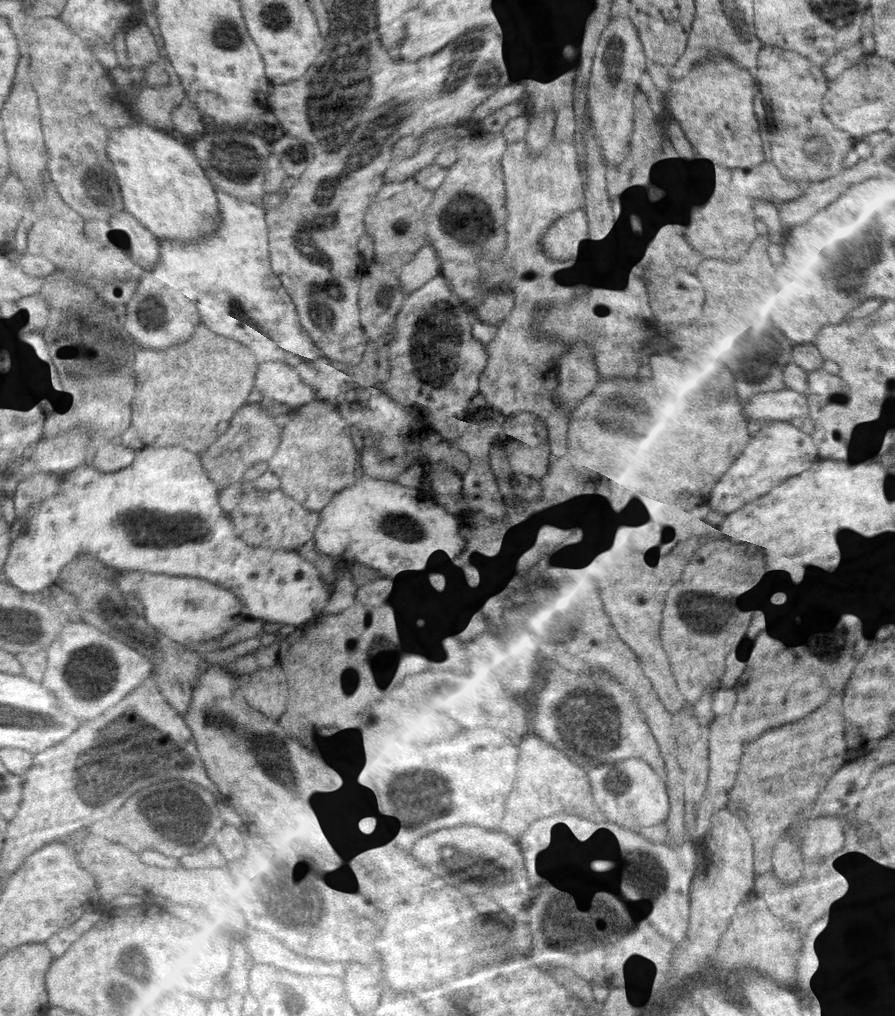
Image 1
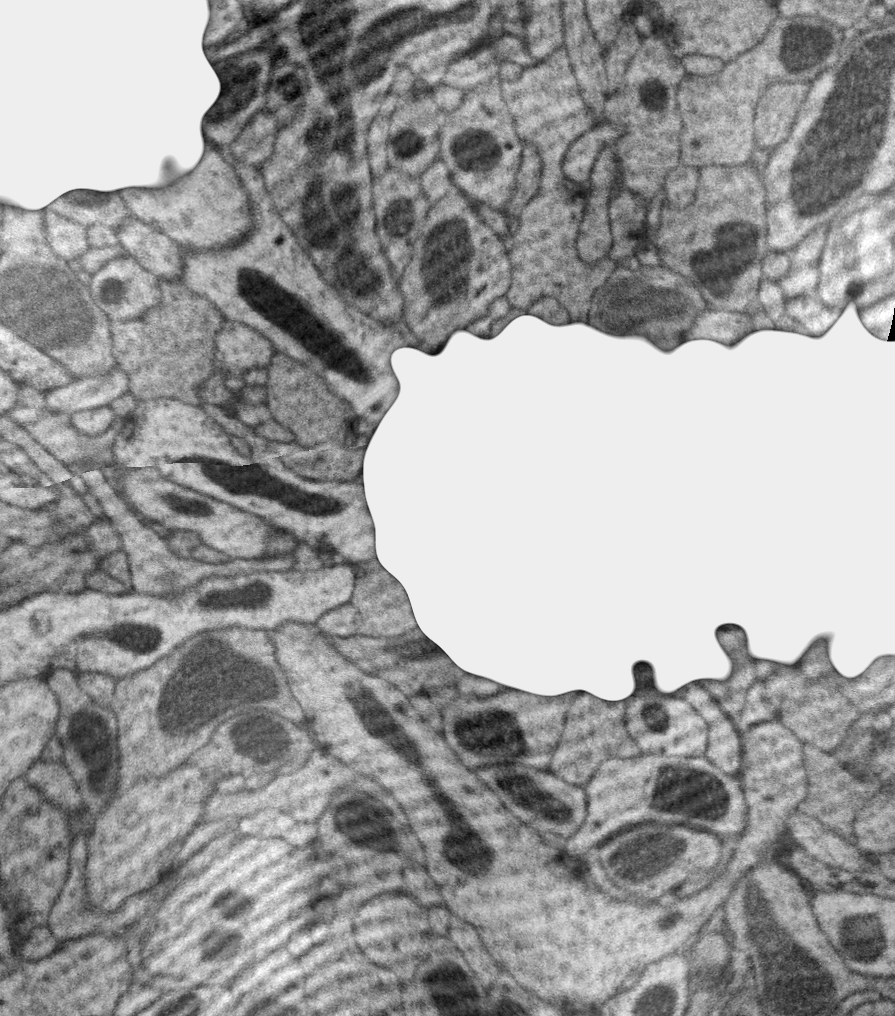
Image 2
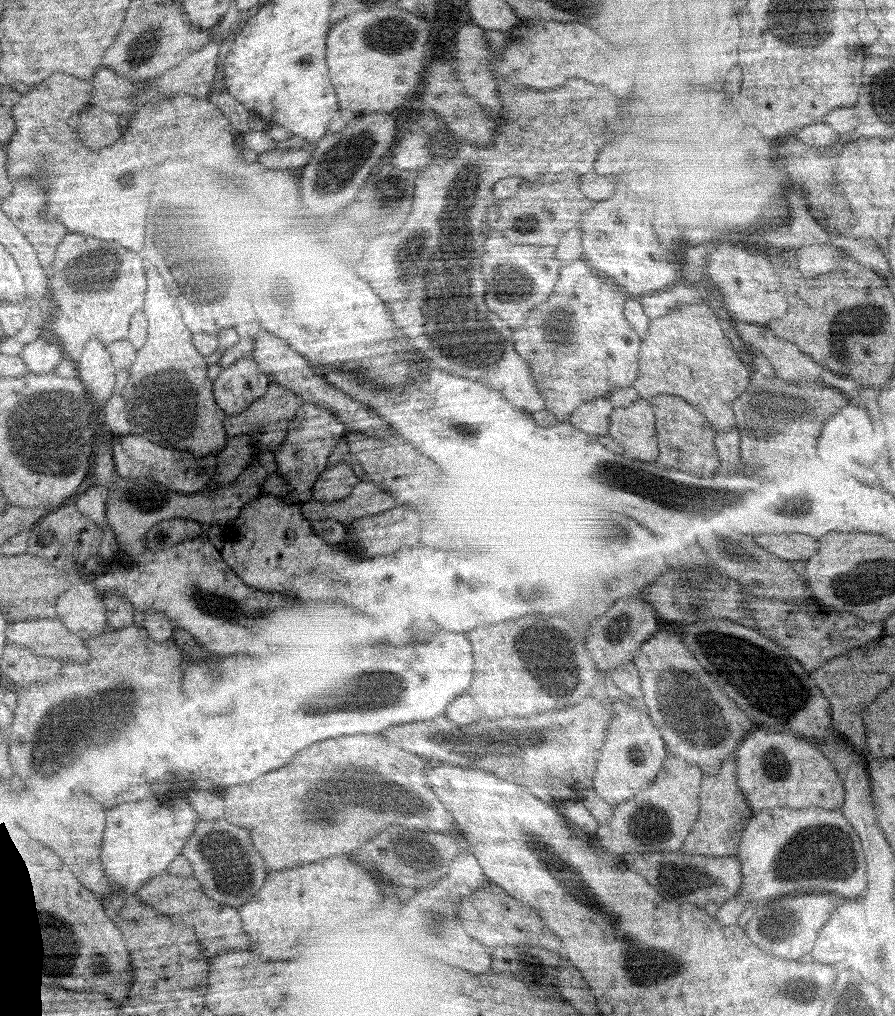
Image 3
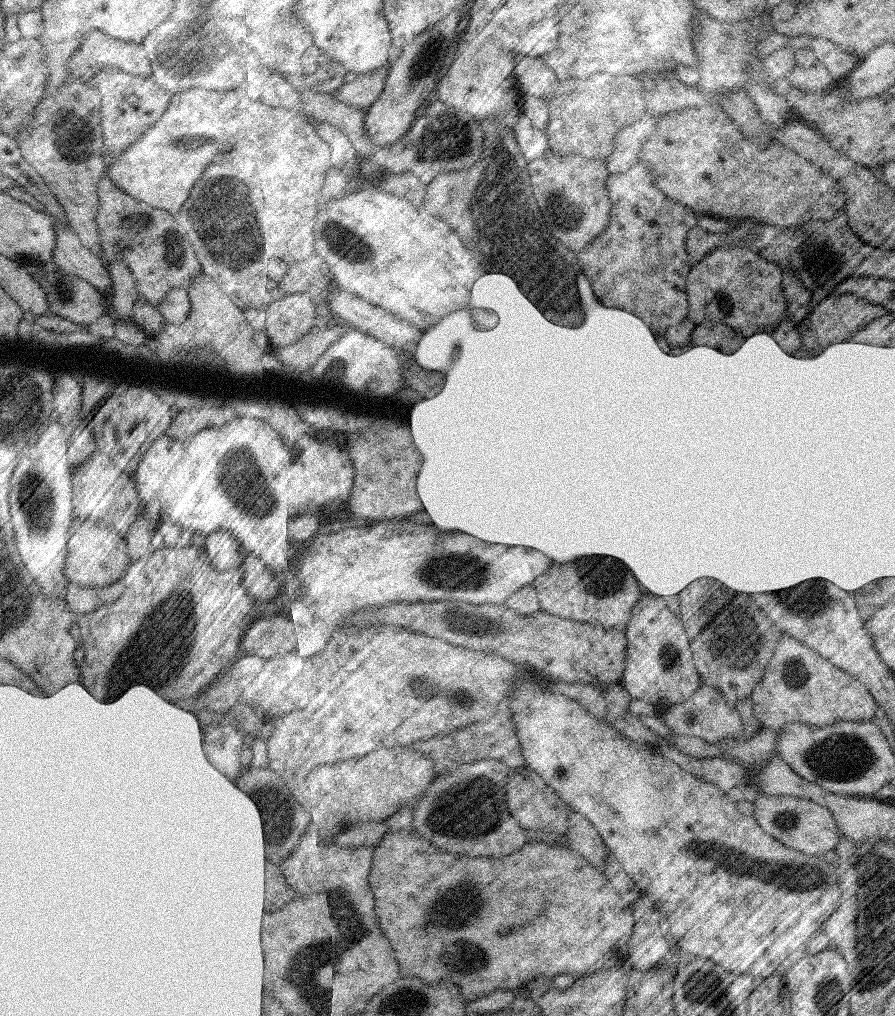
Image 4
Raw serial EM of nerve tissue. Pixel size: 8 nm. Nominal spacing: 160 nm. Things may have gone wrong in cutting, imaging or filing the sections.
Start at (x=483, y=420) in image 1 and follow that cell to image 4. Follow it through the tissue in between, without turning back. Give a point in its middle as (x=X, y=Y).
(x=492, y=203)

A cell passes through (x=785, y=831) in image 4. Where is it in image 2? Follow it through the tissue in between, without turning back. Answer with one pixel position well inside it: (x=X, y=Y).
(x=657, y=859)

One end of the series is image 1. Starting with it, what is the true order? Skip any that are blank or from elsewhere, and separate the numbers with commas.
1, 2, 3, 4

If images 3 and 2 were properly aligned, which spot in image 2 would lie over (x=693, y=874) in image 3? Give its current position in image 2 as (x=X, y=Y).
(x=541, y=793)

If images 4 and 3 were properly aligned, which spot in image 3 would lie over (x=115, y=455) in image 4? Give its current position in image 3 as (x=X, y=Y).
(x=45, y=557)

